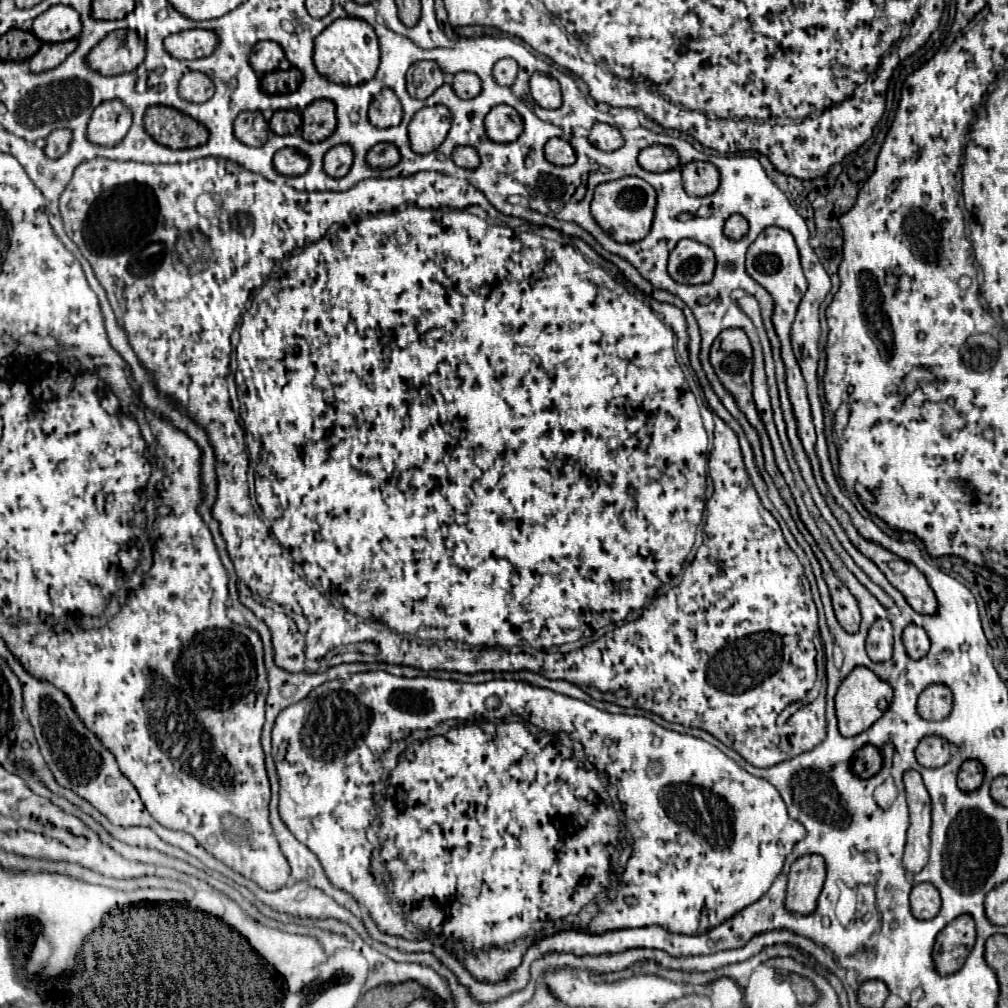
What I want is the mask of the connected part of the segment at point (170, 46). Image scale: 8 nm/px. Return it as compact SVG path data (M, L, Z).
M190 29L168 35L164 39L164 49L176 59L200 59L208 57L216 49L216 35L206 29Z

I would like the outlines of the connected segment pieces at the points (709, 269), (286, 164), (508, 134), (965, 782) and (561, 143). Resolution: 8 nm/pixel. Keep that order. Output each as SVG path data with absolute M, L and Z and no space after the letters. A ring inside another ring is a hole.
M694 239L678 241L668 259L670 277L684 285L708 283L714 275L714 267L716 261L712 249Z
M290 147L280 149L274 155L274 161L272 163L274 163L274 169L280 175L288 175L288 177L304 175L304 171L308 169L308 159L302 153L298 153L296 149L290 149Z
M496 105L484 119L484 129L494 143L512 143L522 133L522 119L510 105Z
M964 761L958 773L958 789L964 793L972 793L980 787L984 777L984 767L980 761Z
M550 139L544 147L544 153L552 165L572 165L576 161L572 145L564 139Z

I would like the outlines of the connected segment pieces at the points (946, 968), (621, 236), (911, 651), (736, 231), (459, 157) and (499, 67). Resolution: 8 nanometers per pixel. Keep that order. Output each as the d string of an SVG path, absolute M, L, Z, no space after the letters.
M960 915L950 921L936 937L932 959L940 975L950 975L962 969L976 941L976 927L970 915Z
M622 177L616 181L600 183L594 191L592 199L592 217L596 223L618 243L636 243L650 233L650 225L654 219L656 207L656 191L650 183L640 177Z
M908 625L904 629L904 647L906 647L908 657L922 659L930 649L930 639L928 639L928 635L926 635L926 631L922 627Z
M732 215L724 223L724 235L728 239L742 239L748 233L748 221L742 215Z
M468 145L456 147L452 153L452 161L462 169L476 169L480 165L480 157L478 157L476 149L468 147Z
M500 59L496 65L494 65L494 79L498 85L512 85L516 81L516 73L518 73L518 65L514 59Z

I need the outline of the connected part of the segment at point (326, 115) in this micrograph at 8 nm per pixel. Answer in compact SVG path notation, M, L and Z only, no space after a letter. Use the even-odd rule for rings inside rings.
M318 99L302 111L302 139L308 143L324 141L336 129L334 103L328 99Z

